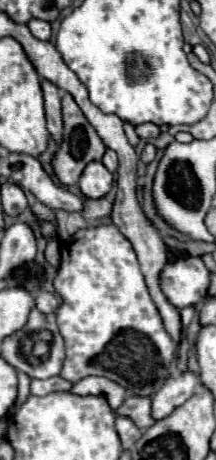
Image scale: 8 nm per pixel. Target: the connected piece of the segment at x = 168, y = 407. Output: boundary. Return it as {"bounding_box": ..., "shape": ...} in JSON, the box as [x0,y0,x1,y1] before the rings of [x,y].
{"bounding_box":[152,369,200,421],"shape":[[[190,369],[170,377],[152,399],[152,417],[160,421],[166,415],[170,415],[176,407],[180,407],[184,401],[188,401],[194,395],[198,385],[200,385],[200,375]]]}

